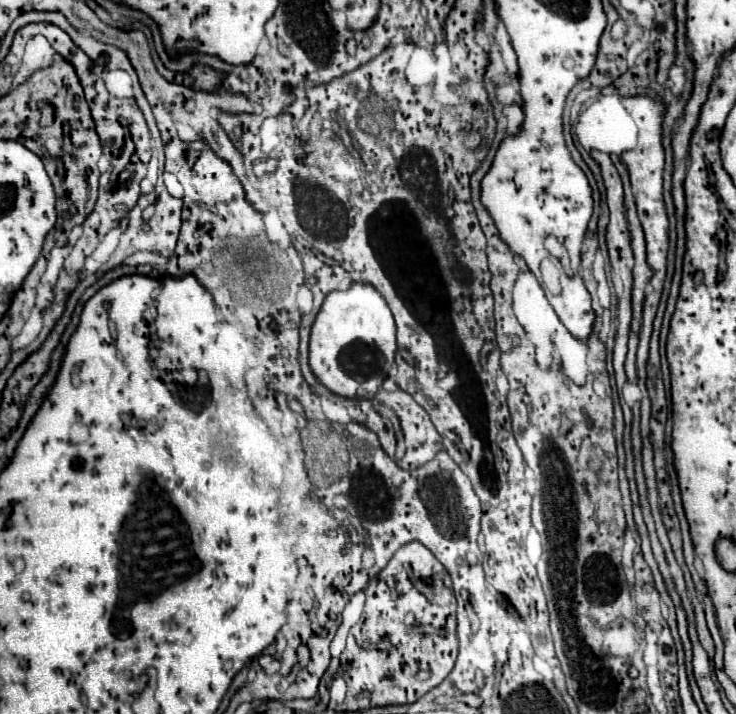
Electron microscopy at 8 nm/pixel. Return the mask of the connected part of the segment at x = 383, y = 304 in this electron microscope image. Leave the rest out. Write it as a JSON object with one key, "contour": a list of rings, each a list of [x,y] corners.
{"contour":[[[351,283],[347,291],[331,291],[311,329],[309,341],[309,365],[317,379],[341,397],[373,397],[387,377],[397,353],[397,325],[387,301],[371,283]]]}

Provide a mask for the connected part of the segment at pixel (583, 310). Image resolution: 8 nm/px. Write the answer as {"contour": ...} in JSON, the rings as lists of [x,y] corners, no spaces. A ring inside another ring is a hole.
{"contour":[[[561,277],[561,293],[559,293],[559,295],[551,295],[551,293],[545,291],[545,295],[547,295],[551,307],[555,309],[555,313],[559,315],[559,319],[565,323],[565,327],[567,327],[575,337],[579,337],[579,339],[585,341],[587,335],[591,333],[595,315],[593,315],[593,309],[591,309],[591,295],[589,295],[589,291],[585,289],[581,277]]]}

